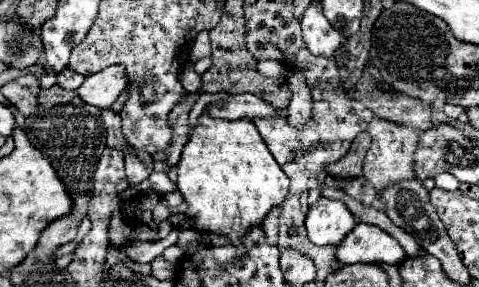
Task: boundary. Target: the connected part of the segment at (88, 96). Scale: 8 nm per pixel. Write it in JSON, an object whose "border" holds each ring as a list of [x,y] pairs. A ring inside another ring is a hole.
{"border":[[[110,65],[98,73],[88,75],[84,83],[78,87],[78,95],[88,105],[108,109],[124,89],[126,89],[124,67]]]}

